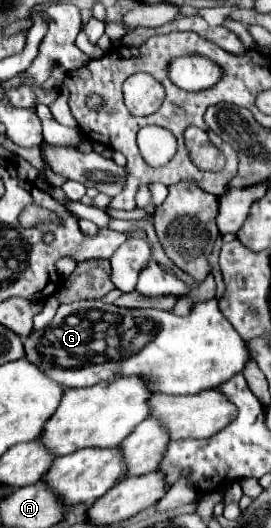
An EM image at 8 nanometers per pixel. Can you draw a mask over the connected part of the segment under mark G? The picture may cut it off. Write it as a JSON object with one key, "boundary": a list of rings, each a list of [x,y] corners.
{"boundary":[[[216,298],[196,304],[188,316],[174,316],[164,310],[130,310],[102,300],[62,304],[46,328],[34,330],[28,338],[24,338],[24,352],[24,358],[30,364],[38,366],[50,380],[56,380],[64,388],[86,388],[120,376],[138,376],[154,394],[174,396],[216,388],[220,382],[232,378],[232,374],[242,372],[244,362],[250,356],[240,334],[226,318],[222,318]]]}

